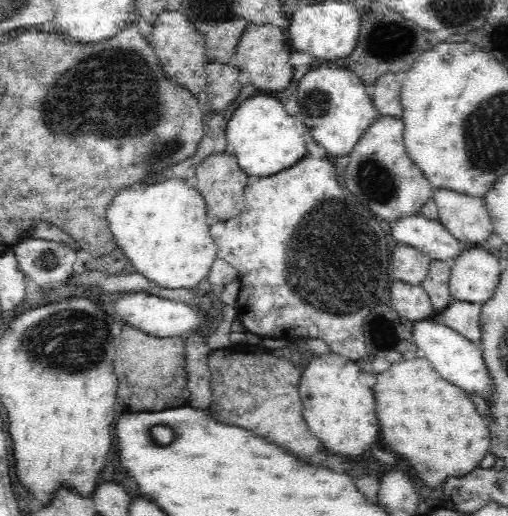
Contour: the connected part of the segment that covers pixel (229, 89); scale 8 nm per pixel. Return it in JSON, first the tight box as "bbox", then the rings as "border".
{"bbox":[205,62,241,111],"border":[[[208,62],[205,65],[206,95],[212,110],[221,111],[237,97],[241,85],[237,81],[240,68],[233,63]]]}

